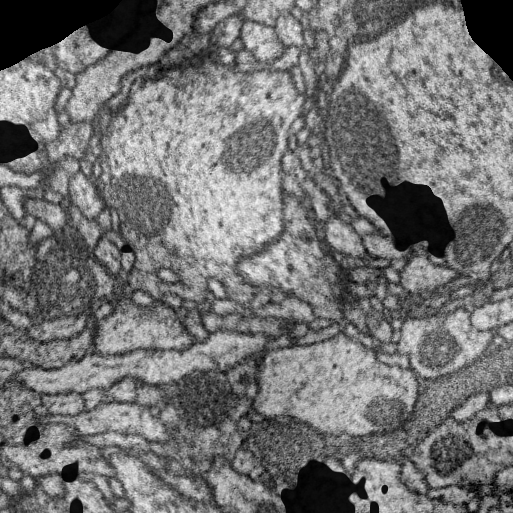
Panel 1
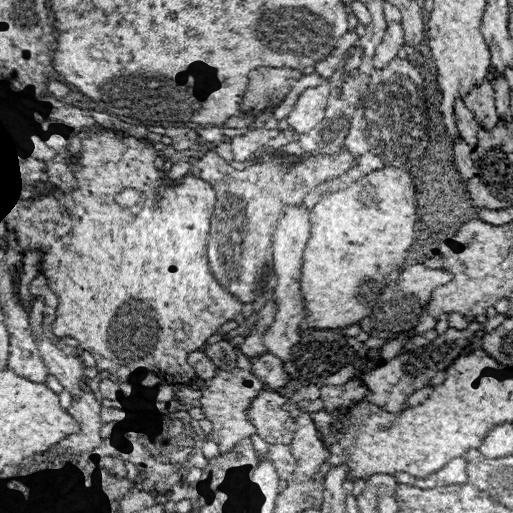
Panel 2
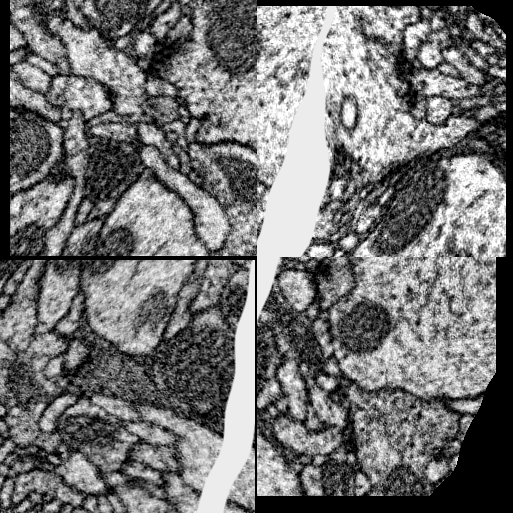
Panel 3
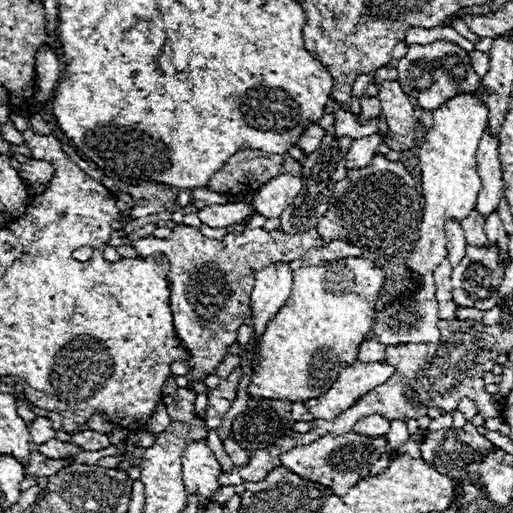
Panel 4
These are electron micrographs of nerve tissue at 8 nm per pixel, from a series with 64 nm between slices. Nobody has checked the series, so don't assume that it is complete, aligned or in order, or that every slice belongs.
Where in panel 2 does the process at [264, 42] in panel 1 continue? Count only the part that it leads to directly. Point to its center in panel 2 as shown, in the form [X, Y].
[26, 172]

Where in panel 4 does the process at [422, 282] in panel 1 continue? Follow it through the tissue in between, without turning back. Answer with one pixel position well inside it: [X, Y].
[274, 198]

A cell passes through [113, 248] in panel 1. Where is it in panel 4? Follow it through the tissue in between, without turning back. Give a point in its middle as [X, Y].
[89, 441]

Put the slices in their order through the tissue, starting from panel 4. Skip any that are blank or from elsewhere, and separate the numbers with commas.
4, 3, 2, 1

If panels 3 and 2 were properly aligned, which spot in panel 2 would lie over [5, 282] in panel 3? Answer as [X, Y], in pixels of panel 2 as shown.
[434, 344]

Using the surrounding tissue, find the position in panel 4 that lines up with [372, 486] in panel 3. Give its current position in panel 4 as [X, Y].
[406, 25]

